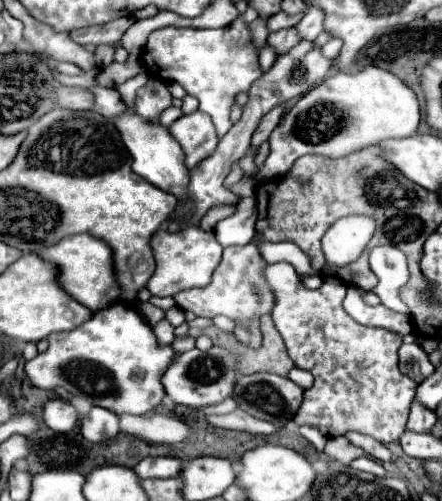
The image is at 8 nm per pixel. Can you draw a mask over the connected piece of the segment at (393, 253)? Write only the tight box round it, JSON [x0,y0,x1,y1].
[369,247,409,313]

